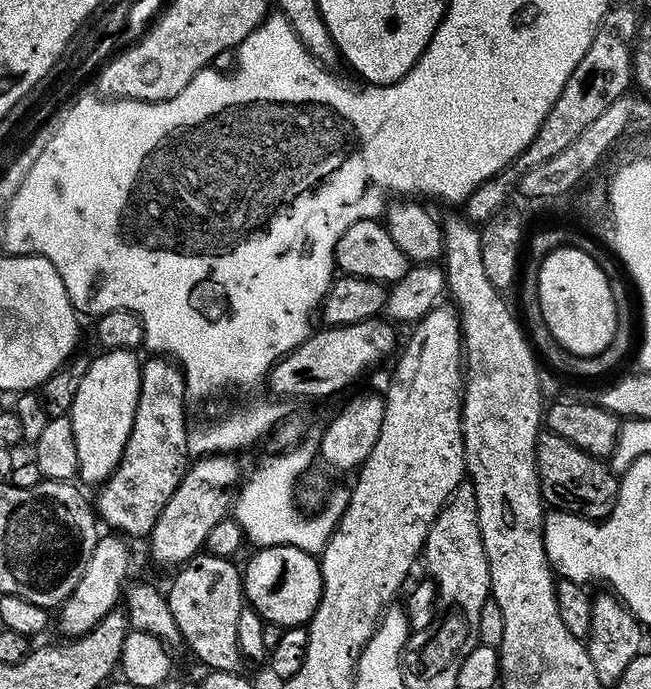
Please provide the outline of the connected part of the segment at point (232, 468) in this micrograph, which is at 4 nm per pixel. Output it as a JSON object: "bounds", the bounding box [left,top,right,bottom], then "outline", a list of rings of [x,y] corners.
{"bounds":[150,454,242,565],"outline":[[[205,454],[189,463],[178,490],[164,503],[150,537],[152,556],[160,564],[183,565],[207,545],[210,530],[233,511],[242,483],[240,464],[232,454]]]}

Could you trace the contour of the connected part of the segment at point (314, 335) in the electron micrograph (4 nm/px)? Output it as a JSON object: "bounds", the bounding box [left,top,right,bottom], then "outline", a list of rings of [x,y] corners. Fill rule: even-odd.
{"bounds":[266,318,397,400],"outline":[[[384,318],[363,320],[337,328],[324,326],[321,329],[321,332],[313,331],[293,352],[276,361],[266,377],[273,397],[305,396],[308,400],[320,400],[323,396],[332,396],[350,387],[367,368],[386,359],[396,344],[397,329]]]}

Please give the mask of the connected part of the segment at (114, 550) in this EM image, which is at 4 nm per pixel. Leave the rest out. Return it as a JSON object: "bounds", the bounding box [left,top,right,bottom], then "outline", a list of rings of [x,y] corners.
{"bounds":[58,535,132,637],"outline":[[[101,535],[97,539],[94,554],[90,554],[90,562],[86,562],[86,570],[82,570],[82,578],[78,578],[78,586],[70,594],[68,601],[58,609],[60,628],[65,632],[63,634],[65,637],[83,636],[121,603],[122,591],[129,579],[127,578],[128,563],[132,560],[132,552],[128,549],[129,541],[123,535],[108,535],[112,536]]]}

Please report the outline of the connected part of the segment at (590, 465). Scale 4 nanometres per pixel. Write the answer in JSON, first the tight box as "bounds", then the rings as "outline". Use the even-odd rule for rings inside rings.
{"bounds":[536,430,620,522],"outline":[[[544,430],[537,436],[536,472],[540,476],[540,492],[549,509],[573,512],[575,516],[599,522],[611,514],[618,502],[620,476],[601,457],[591,456],[556,432]]]}

